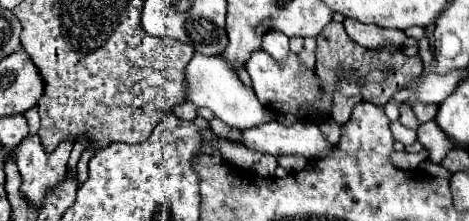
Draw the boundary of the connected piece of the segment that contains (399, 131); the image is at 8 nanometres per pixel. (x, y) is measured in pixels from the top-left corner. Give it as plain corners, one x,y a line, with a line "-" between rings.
394,121
394,123
390,123
390,131
392,131
394,139
396,139
396,141
400,141
400,143
404,143
404,145
410,145
410,143
414,143
414,139
416,139
416,133
414,133
412,129
404,127
400,121

